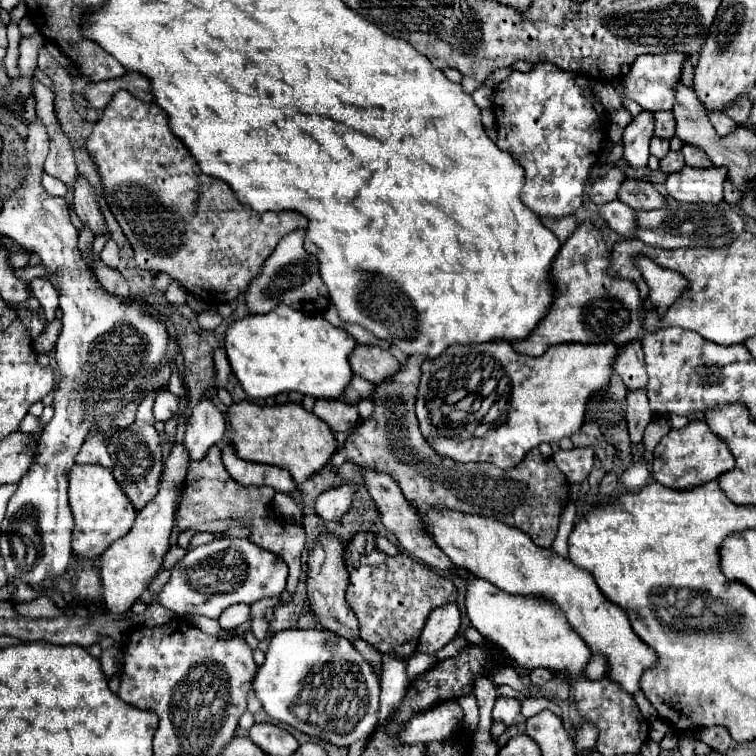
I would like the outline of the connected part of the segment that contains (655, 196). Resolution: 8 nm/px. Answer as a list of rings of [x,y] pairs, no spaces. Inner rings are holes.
[[[626,179],[620,187],[618,199],[638,211],[668,207],[666,199],[656,191],[654,183],[644,181],[644,179]]]

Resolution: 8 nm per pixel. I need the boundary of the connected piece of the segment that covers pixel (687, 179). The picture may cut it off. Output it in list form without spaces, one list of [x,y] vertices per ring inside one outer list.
[[[684,167],[682,171],[666,177],[666,191],[682,203],[720,203],[724,179],[726,169]]]

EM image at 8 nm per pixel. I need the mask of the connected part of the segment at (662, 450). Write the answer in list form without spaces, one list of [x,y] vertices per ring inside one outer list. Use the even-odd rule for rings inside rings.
[[[690,421],[682,429],[670,429],[668,435],[664,435],[656,445],[652,475],[666,487],[690,489],[730,471],[734,463],[734,455],[728,451],[728,445],[720,435],[714,435],[714,431],[710,431],[704,421]]]

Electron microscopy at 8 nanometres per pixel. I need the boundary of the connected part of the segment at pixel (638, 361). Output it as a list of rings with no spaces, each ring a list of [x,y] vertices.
[[[634,341],[634,343],[628,343],[626,347],[622,347],[622,353],[618,355],[618,359],[614,363],[614,371],[622,377],[624,385],[630,391],[646,387],[648,375],[646,375],[646,363],[644,363],[644,353],[642,353],[640,341]]]

